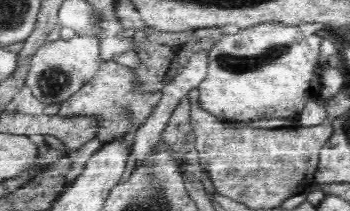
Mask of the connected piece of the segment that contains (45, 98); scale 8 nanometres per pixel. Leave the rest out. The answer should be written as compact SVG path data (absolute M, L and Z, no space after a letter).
M91 33L44 43L30 57L29 65L26 65L25 85L30 87L34 97L45 106L62 103L96 75L102 62L98 54L98 38Z

